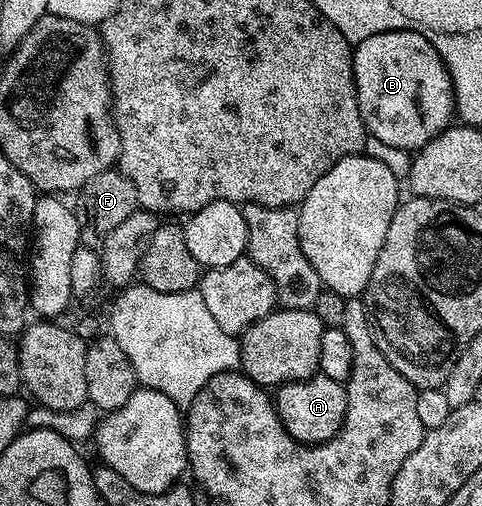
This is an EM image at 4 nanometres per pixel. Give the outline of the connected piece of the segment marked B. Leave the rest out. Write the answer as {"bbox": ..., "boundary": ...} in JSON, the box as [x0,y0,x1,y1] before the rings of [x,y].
{"bbox":[353,29,456,151],"boundary":[[[397,29],[357,42],[353,50],[358,106],[370,137],[403,151],[417,151],[436,135],[450,128],[456,117],[454,81],[450,78],[450,70],[438,54],[437,44],[431,38],[414,29]]]}

